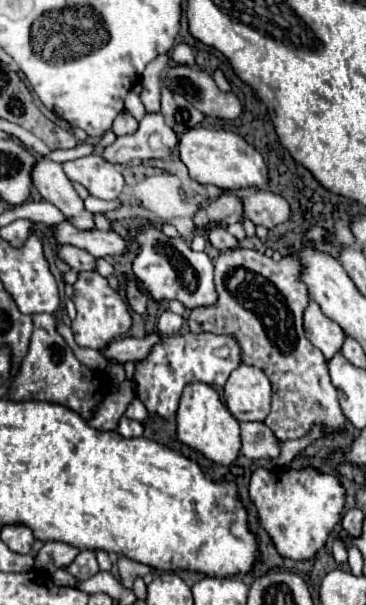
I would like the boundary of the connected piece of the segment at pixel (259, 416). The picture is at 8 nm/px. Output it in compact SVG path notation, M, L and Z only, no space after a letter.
M236 367L224 385L224 401L238 421L264 421L270 413L270 397L270 381L258 367Z

